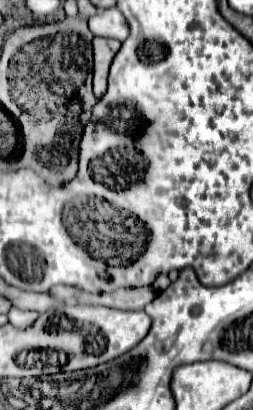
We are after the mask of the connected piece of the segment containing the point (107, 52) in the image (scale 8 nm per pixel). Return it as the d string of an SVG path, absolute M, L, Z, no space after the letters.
M94 39L94 95L100 99L108 89L108 69L112 65L112 57L120 51L120 41L116 39Z

